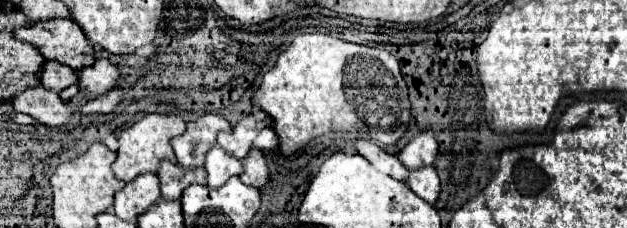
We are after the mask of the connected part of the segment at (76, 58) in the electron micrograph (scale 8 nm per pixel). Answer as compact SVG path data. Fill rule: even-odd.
M68 18L34 22L28 28L16 30L16 38L38 46L46 60L56 60L74 70L96 62L94 44L88 42L82 28Z

